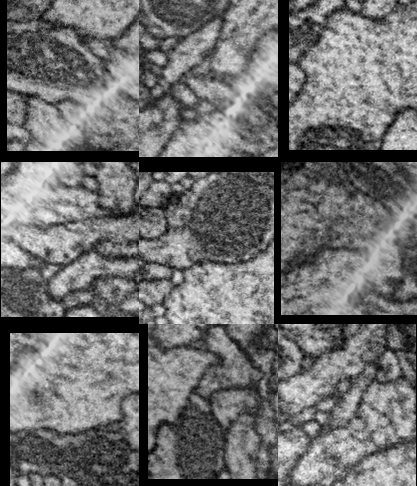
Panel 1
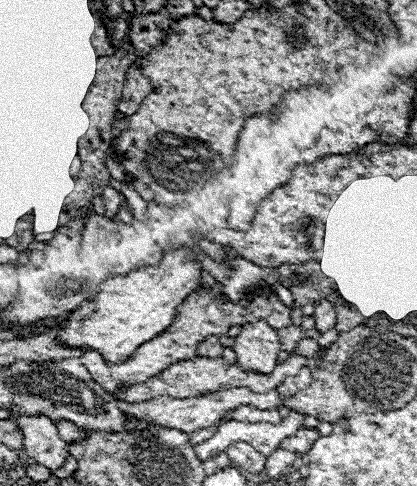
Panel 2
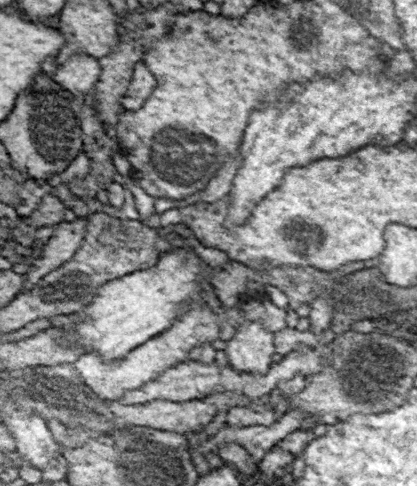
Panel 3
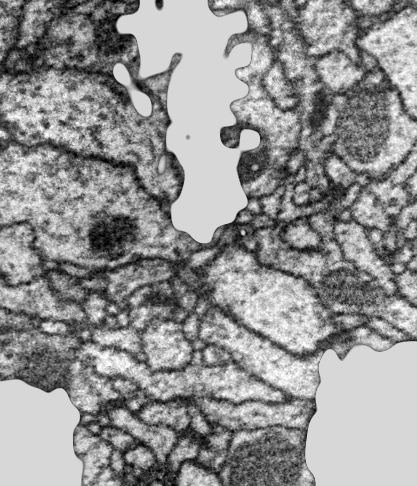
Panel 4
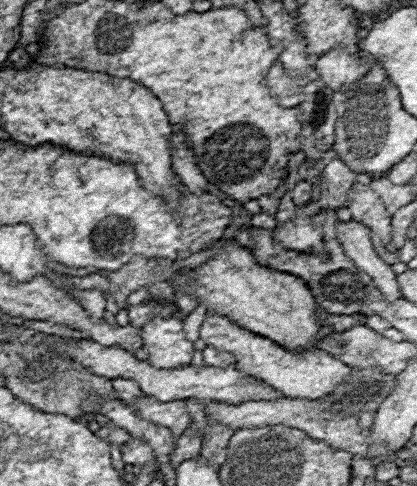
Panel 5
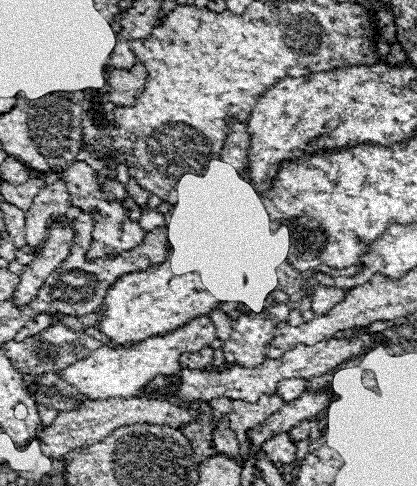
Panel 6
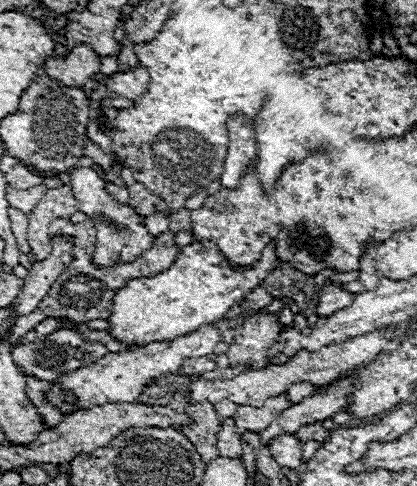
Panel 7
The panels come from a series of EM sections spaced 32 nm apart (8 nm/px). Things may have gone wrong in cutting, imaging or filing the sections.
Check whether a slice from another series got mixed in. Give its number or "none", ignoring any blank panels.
none

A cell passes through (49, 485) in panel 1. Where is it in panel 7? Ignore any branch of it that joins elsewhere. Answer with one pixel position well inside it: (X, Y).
(333, 297)

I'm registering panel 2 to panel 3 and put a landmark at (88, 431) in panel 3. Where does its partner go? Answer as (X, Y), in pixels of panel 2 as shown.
(94, 428)

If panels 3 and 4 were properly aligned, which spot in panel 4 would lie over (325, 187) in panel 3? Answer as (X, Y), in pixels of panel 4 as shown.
(91, 187)

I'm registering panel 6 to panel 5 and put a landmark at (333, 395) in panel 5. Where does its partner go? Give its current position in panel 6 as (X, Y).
(83, 395)

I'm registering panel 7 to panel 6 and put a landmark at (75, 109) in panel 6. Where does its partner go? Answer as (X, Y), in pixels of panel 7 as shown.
(80, 114)

